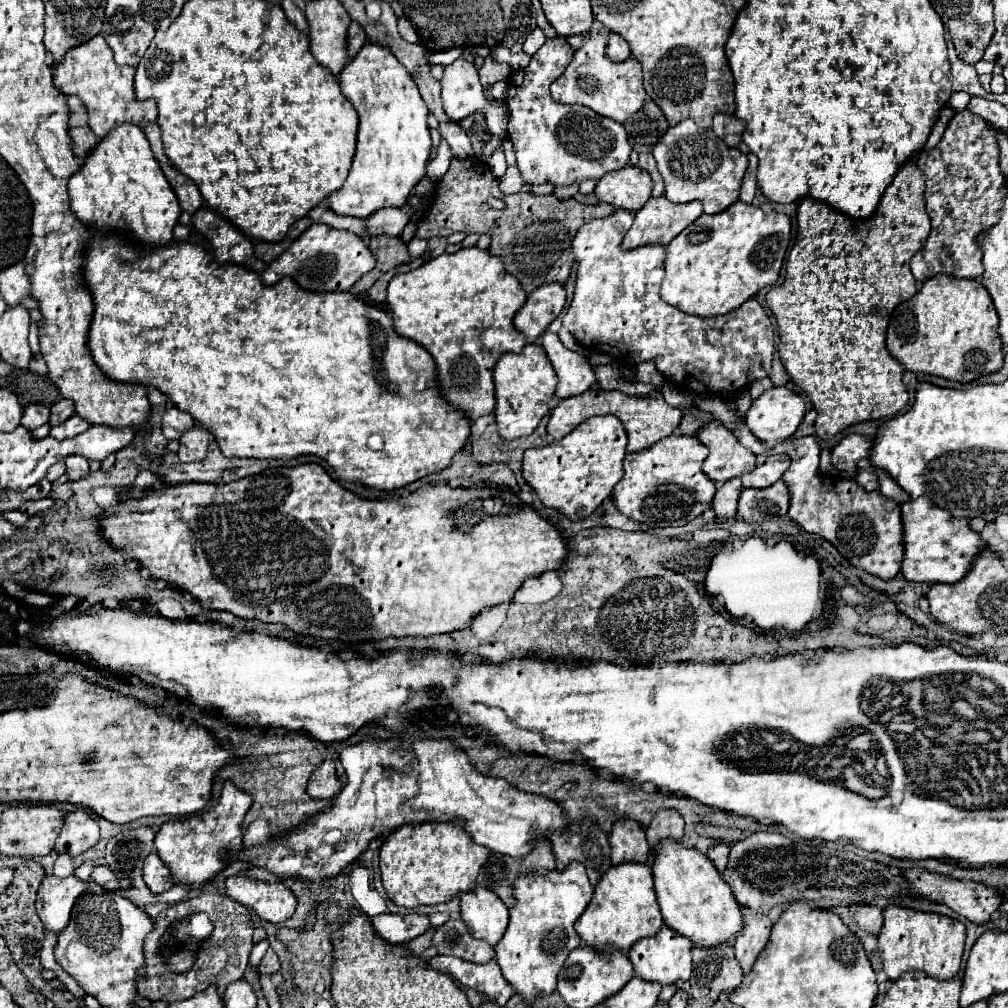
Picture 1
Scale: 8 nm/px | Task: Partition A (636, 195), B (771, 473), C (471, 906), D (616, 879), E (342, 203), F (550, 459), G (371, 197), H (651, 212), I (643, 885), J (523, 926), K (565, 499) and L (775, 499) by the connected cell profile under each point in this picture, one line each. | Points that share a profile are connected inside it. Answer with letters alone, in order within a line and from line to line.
A
B
C
D I
E G
F K
H
J
L

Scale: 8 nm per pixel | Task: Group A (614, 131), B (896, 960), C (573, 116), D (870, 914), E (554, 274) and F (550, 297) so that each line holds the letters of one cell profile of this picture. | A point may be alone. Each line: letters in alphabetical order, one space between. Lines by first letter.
A C
B
D
E
F

